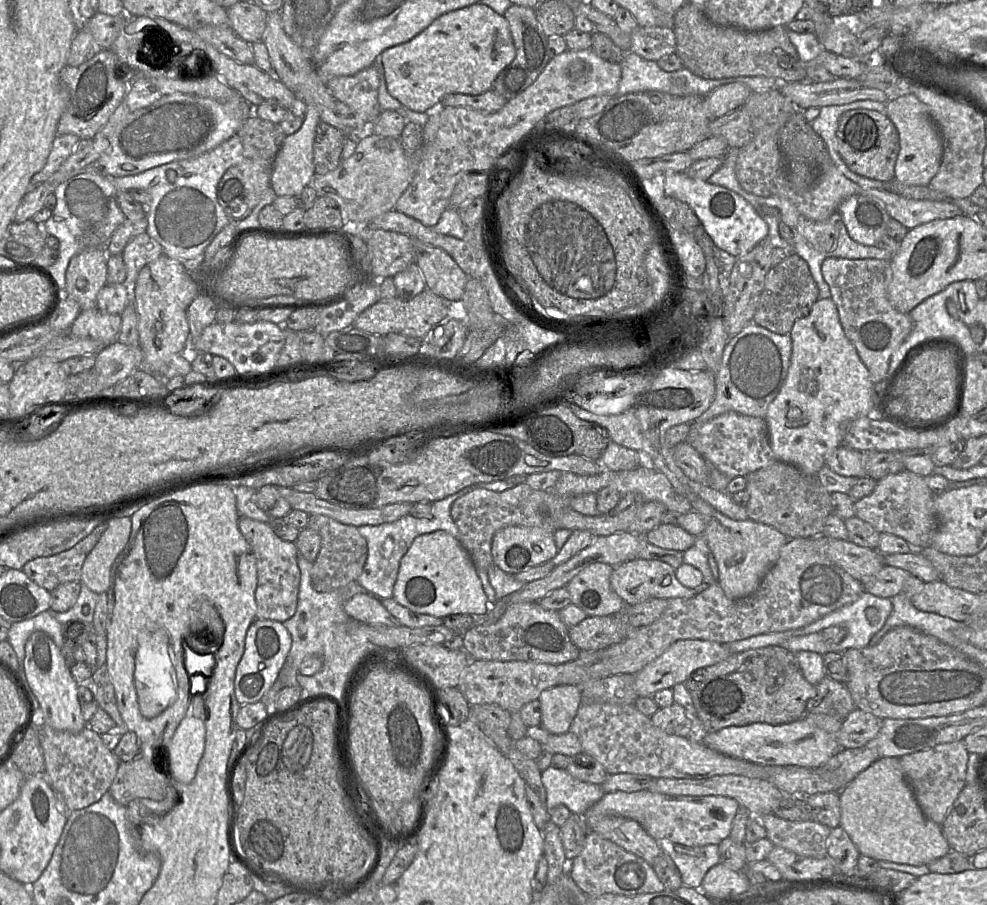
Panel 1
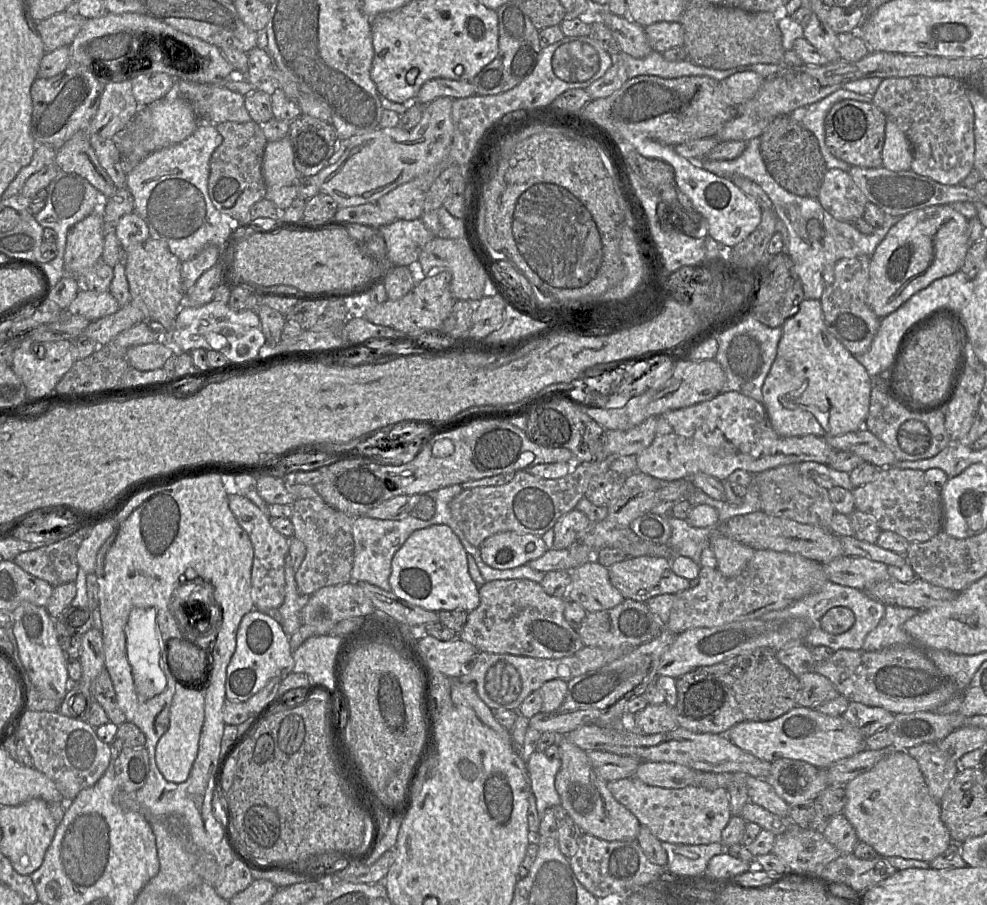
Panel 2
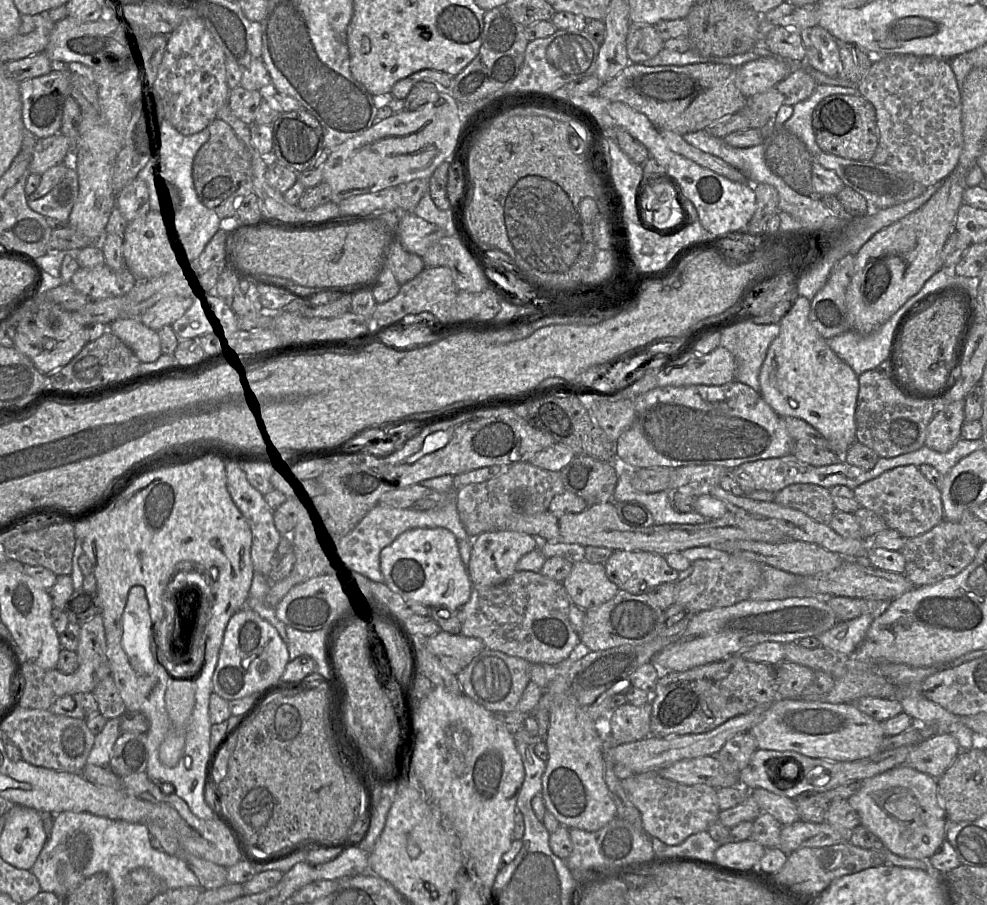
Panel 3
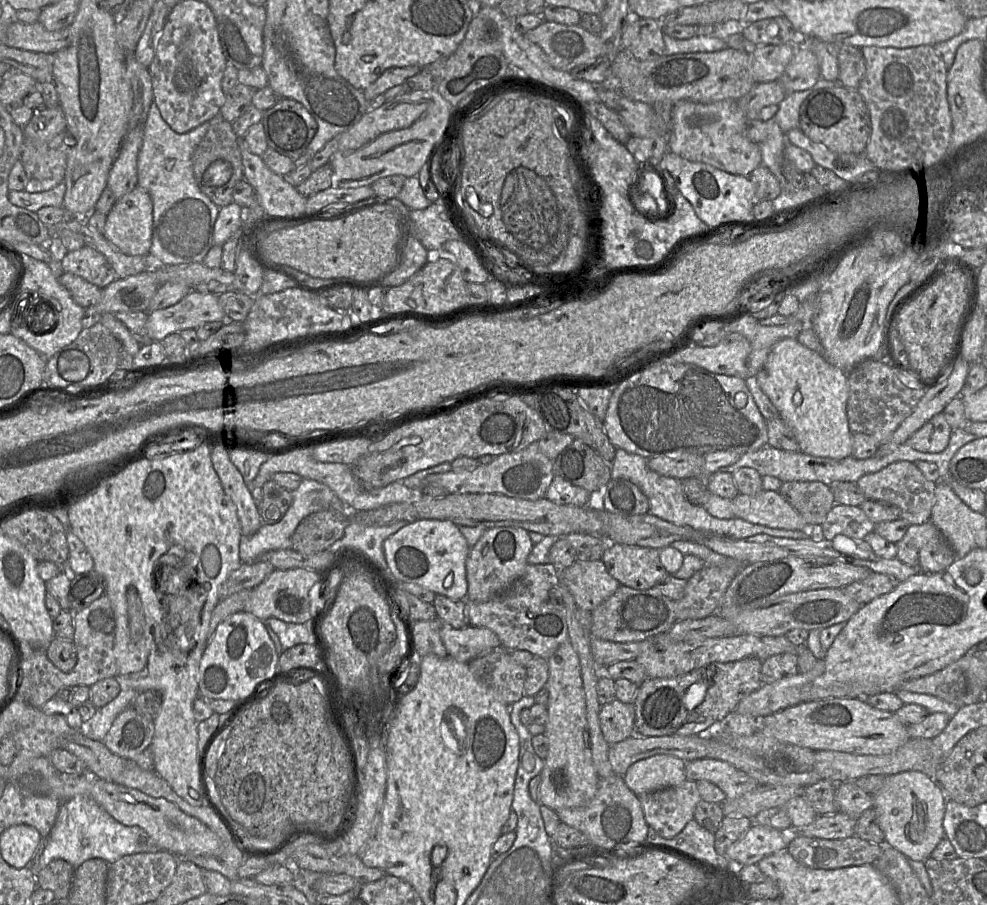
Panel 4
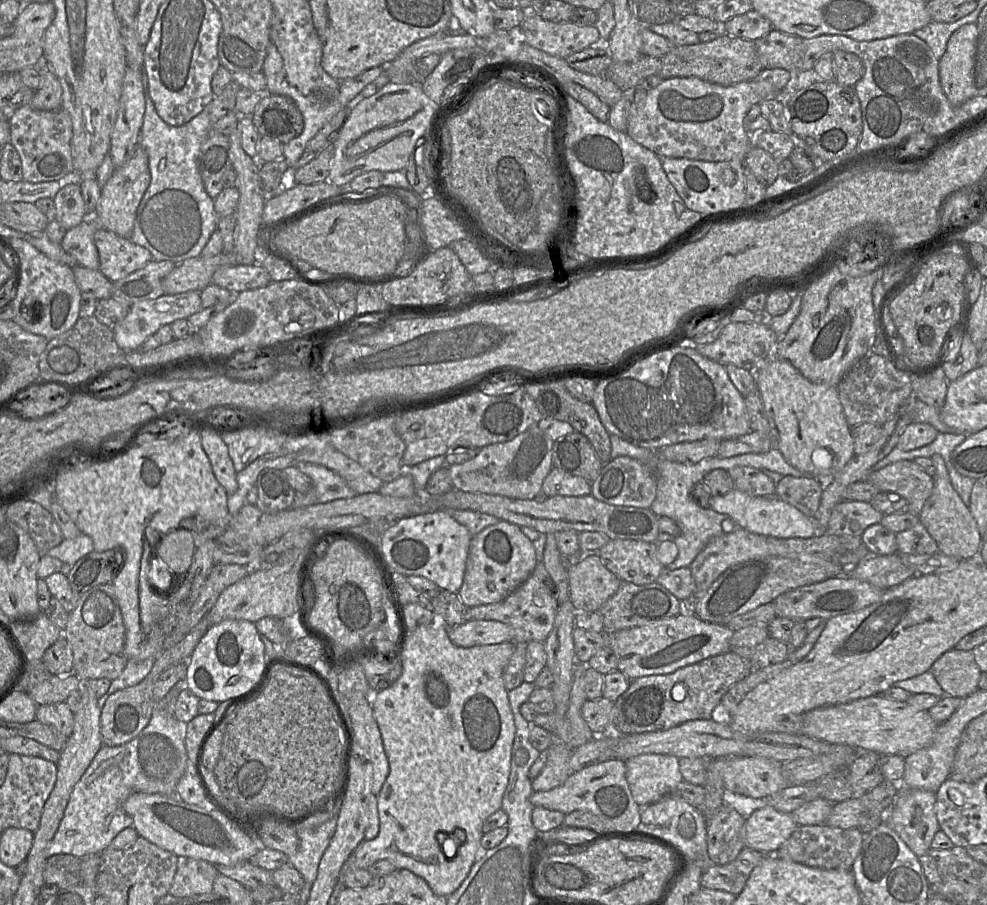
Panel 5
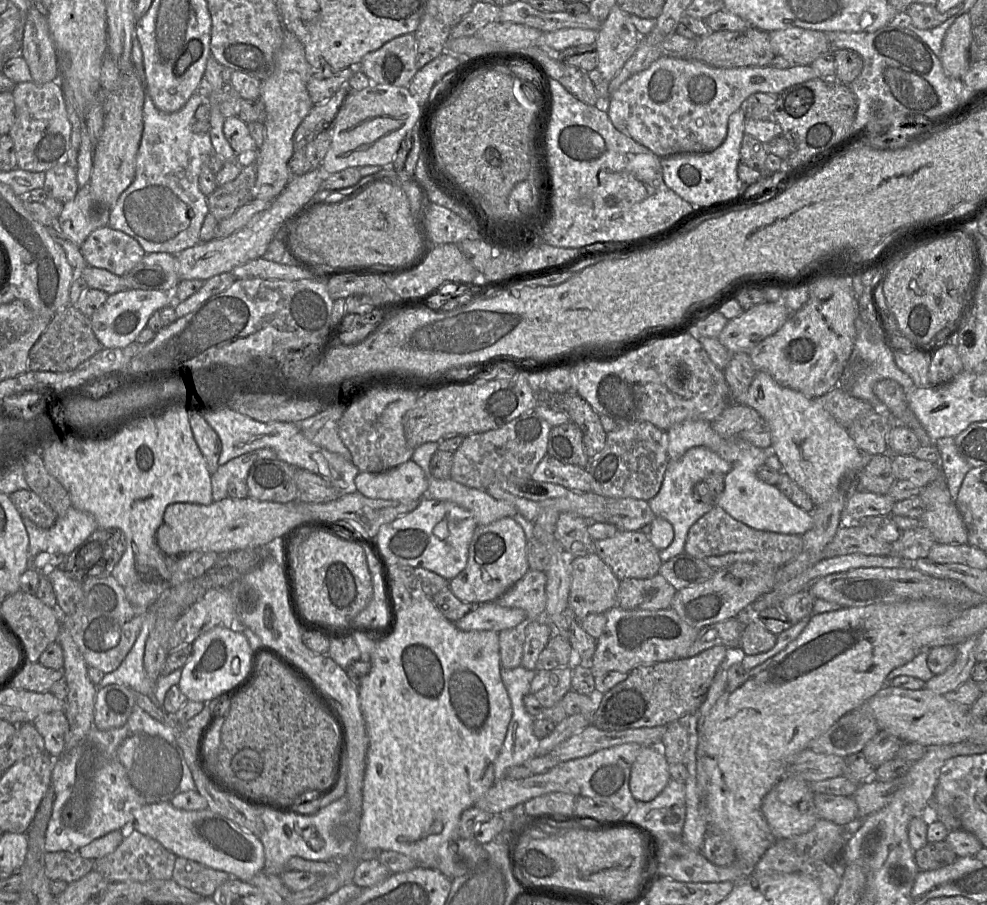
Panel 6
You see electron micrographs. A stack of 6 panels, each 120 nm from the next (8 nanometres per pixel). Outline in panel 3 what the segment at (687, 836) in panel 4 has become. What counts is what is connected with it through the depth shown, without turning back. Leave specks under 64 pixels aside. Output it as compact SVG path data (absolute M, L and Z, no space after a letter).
M708 831L689 836L678 845L668 845L657 837L651 837L654 852L663 862L695 860L714 863L715 852L720 847Z

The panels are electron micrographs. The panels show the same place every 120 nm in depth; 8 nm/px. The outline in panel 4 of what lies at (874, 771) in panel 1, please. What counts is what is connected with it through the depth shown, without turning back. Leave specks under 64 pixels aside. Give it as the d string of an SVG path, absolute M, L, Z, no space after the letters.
M906 771L887 776L882 788L873 796L873 808L885 837L885 844L909 860L924 862L932 856L945 837L943 819L947 797L934 777L921 771Z

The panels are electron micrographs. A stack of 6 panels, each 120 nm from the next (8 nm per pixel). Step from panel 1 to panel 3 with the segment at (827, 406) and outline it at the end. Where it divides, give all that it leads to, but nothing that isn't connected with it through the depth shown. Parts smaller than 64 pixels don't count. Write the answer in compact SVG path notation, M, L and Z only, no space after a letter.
M799 296L779 322L780 333L771 342L760 369L760 394L779 416L798 417L812 425L842 457L856 441L859 379L811 324L810 307L811 301Z

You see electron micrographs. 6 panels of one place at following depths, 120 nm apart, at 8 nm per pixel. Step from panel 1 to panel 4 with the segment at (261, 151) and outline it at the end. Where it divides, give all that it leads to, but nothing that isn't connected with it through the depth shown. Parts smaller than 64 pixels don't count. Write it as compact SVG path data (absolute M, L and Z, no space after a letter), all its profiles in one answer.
M220 114L209 121L209 129L204 138L197 145L193 154L193 172L200 190L219 208L229 205L234 201L234 186L244 179L244 169L239 147L239 137L233 131L232 123L226 121Z

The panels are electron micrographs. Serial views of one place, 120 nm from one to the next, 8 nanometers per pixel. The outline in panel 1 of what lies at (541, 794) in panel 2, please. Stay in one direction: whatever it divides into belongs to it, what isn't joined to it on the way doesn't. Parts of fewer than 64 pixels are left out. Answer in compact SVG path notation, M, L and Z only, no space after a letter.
M553 766L541 772L541 781L546 789L545 806L548 812L558 805L565 805L572 813L584 815L605 795L601 785L582 782L572 777L567 770Z

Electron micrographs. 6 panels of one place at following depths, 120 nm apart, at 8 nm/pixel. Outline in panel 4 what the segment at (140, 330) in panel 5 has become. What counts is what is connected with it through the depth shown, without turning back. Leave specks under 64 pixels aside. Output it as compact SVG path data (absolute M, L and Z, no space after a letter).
M190 291L178 303L148 312L146 328L152 341L161 341L171 333L196 329L207 322L226 322L226 314L218 302L218 295Z

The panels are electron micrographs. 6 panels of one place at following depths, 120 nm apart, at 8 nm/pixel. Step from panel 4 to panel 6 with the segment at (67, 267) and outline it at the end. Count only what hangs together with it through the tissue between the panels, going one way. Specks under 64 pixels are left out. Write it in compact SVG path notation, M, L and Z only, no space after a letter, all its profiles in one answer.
M89 184L79 187L75 197L63 204L58 218L61 231L78 247L96 229L108 225L110 216L109 207L100 201L90 190Z

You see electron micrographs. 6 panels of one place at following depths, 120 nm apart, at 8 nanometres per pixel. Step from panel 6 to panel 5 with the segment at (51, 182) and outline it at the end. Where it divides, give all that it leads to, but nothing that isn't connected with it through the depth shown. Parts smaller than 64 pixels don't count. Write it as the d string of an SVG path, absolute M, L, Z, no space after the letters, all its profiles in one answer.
M67 180L53 198L56 219L65 230L79 225L85 218L84 198L78 183Z

